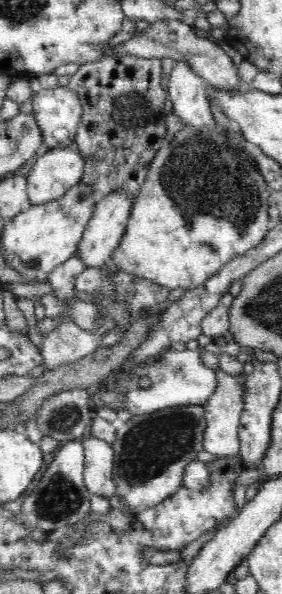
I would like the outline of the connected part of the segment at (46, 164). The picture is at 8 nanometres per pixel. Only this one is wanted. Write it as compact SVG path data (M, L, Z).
M74 143L48 149L43 155L39 155L35 165L25 175L30 204L37 205L39 202L63 197L73 185L77 185L78 181L82 179L84 167L85 158L83 158L83 154L79 152L79 148Z

